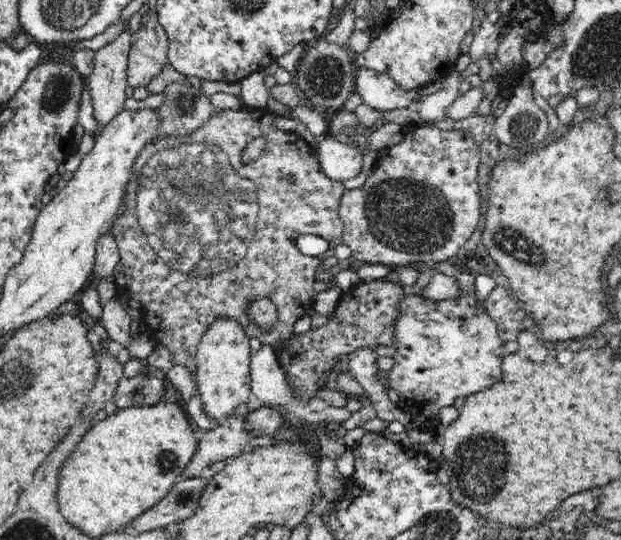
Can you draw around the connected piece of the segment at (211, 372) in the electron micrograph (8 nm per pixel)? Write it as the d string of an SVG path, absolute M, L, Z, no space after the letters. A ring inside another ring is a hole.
M216 318L204 332L196 352L197 389L203 409L214 421L230 417L238 404L247 402L251 392L250 338L235 318Z

